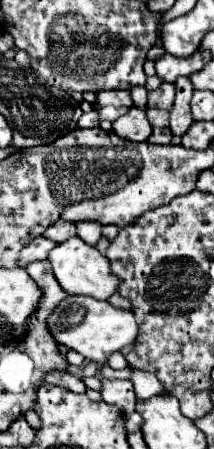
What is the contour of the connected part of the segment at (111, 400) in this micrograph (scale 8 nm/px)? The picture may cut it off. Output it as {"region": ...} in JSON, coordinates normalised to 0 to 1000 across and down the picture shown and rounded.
{"region":[[[481,842],[472,851],[481,851],[472,878],[481,878],[481,891],[491,891],[500,900],[547,904],[575,922],[631,913],[640,886],[631,886],[612,846],[491,846],[491,842]]]}

